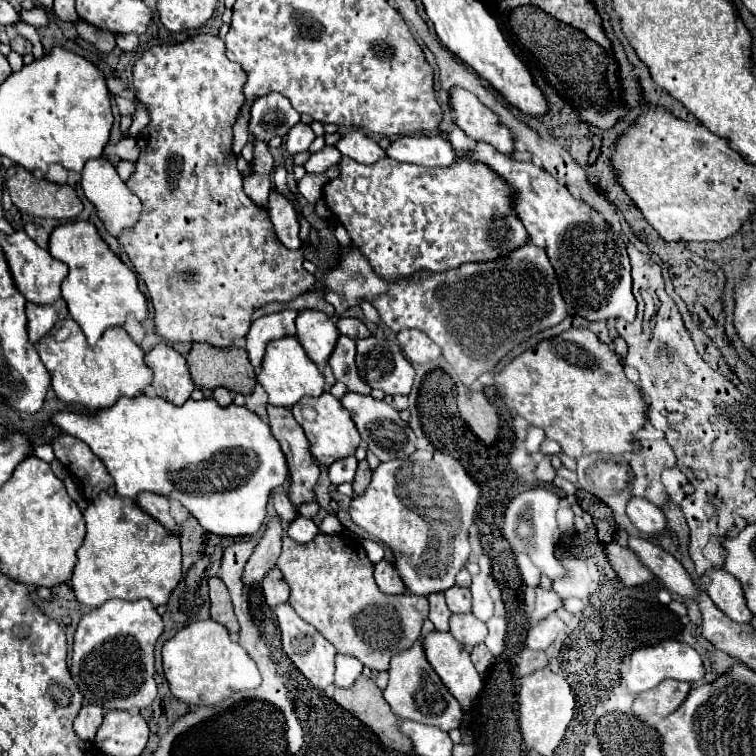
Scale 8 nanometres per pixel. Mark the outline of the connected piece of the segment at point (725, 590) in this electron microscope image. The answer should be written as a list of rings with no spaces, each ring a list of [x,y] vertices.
[[[723,567],[709,569],[705,571],[705,575],[711,579],[707,587],[707,595],[713,599],[713,603],[733,621],[749,623],[753,615],[747,609],[739,581],[735,581],[735,577],[731,577],[731,573],[727,573]]]

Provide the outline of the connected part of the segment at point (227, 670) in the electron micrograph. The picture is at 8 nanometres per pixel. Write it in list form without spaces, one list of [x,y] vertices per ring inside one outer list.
[[[195,621],[187,627],[183,627],[181,631],[177,631],[177,635],[173,639],[169,639],[163,645],[163,671],[165,677],[169,681],[169,691],[173,693],[175,699],[183,701],[185,705],[217,705],[219,701],[231,697],[237,691],[243,689],[255,689],[261,685],[261,675],[259,669],[255,665],[255,661],[247,655],[247,651],[229,639],[229,631],[217,623],[217,621]]]

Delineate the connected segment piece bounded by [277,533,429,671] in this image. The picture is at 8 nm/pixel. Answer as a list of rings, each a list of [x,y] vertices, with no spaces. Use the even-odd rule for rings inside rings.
[[[319,533],[313,541],[301,545],[291,537],[283,537],[277,567],[291,587],[289,603],[295,613],[311,623],[325,639],[329,639],[339,653],[359,657],[369,669],[387,671],[395,647],[397,651],[407,649],[421,635],[421,625],[429,613],[427,597],[411,593],[381,593],[373,579],[373,563],[367,559],[367,553],[359,541],[353,543],[351,539],[349,545],[345,535]],[[383,621],[387,623],[387,629],[383,629]],[[385,633],[393,633],[389,635],[393,639],[379,641],[379,637],[387,637]]]

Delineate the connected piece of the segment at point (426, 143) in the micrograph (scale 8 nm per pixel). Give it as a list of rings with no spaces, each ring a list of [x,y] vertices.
[[[399,137],[395,139],[387,155],[401,163],[415,163],[423,167],[451,167],[457,163],[457,151],[449,139],[435,137]]]

